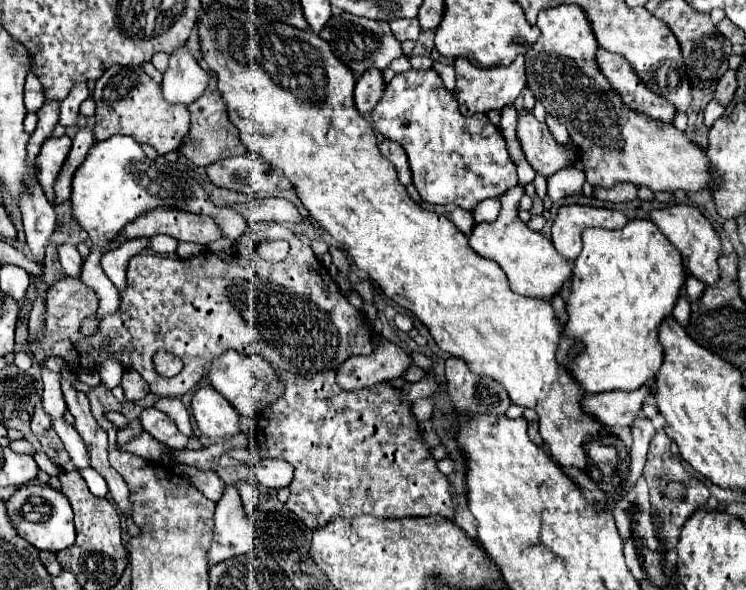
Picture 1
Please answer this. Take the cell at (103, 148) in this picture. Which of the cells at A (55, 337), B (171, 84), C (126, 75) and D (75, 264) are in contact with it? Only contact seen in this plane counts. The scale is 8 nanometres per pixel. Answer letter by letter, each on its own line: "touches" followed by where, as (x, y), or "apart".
A: touches (92, 290)
B: apart
C: touches (123, 135)
D: touches (81, 269)

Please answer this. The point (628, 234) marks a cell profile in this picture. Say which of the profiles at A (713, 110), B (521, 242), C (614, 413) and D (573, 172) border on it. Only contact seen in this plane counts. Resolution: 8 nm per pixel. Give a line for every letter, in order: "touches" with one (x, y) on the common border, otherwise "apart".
A: apart
B: touches (572, 272)
C: touches (618, 390)
D: apart

